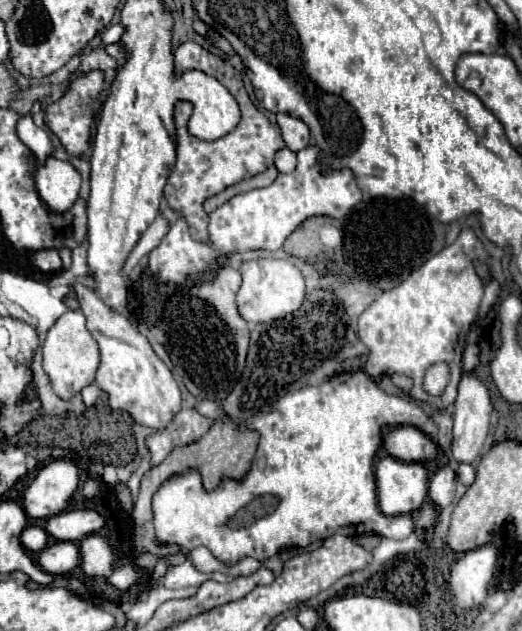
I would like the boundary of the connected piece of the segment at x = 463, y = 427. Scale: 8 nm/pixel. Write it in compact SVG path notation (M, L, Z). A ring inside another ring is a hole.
M466 374L458 386L458 398L456 398L456 424L454 424L454 438L452 438L452 454L458 462L468 462L472 464L484 446L484 440L490 430L490 414L492 414L492 402L490 402L490 392L488 388L476 380L474 376Z

